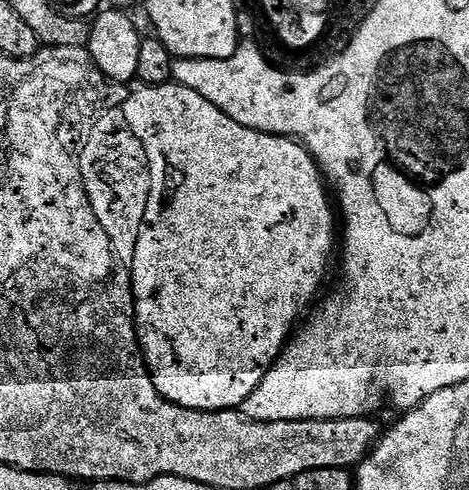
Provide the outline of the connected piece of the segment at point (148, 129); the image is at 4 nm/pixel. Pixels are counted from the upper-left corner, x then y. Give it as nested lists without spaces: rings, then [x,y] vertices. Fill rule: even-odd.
[[[175,82],[157,88],[140,86],[137,89],[137,92],[129,94],[128,100],[126,96],[123,101],[122,115],[134,129],[140,147],[146,147],[149,155],[154,157],[154,188],[151,191],[154,204],[148,218],[150,230],[144,229],[140,235],[141,249],[135,251],[132,284],[136,303],[136,339],[140,342],[144,364],[148,367],[154,386],[164,400],[203,412],[236,410],[244,405],[250,394],[254,394],[262,378],[266,378],[268,371],[275,366],[294,329],[313,307],[312,299],[319,294],[324,275],[328,272],[328,263],[331,260],[333,263],[338,248],[338,212],[316,159],[298,141],[290,140],[287,136],[271,136],[250,130],[234,122],[234,118],[222,114],[222,110],[218,110],[214,102],[206,102],[202,94],[194,94],[194,90]]]

